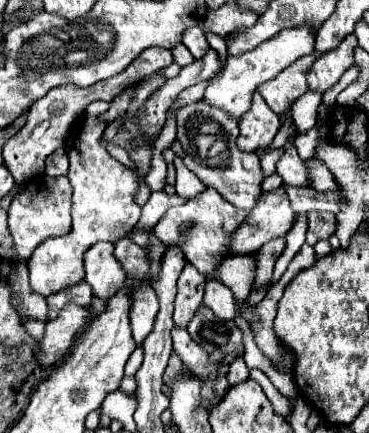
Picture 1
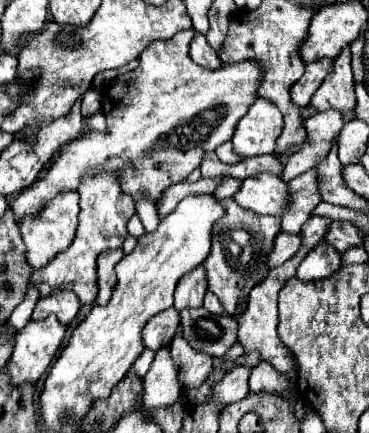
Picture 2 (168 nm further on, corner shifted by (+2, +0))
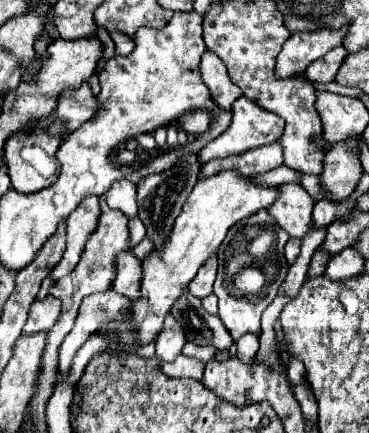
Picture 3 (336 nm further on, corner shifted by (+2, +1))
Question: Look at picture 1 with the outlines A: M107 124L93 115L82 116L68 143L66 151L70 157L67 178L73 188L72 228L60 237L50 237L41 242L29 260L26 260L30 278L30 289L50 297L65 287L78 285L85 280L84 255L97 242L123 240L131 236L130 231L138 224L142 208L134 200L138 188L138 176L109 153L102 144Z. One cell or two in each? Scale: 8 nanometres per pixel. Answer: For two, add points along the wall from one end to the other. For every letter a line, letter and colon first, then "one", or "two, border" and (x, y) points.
A: one

